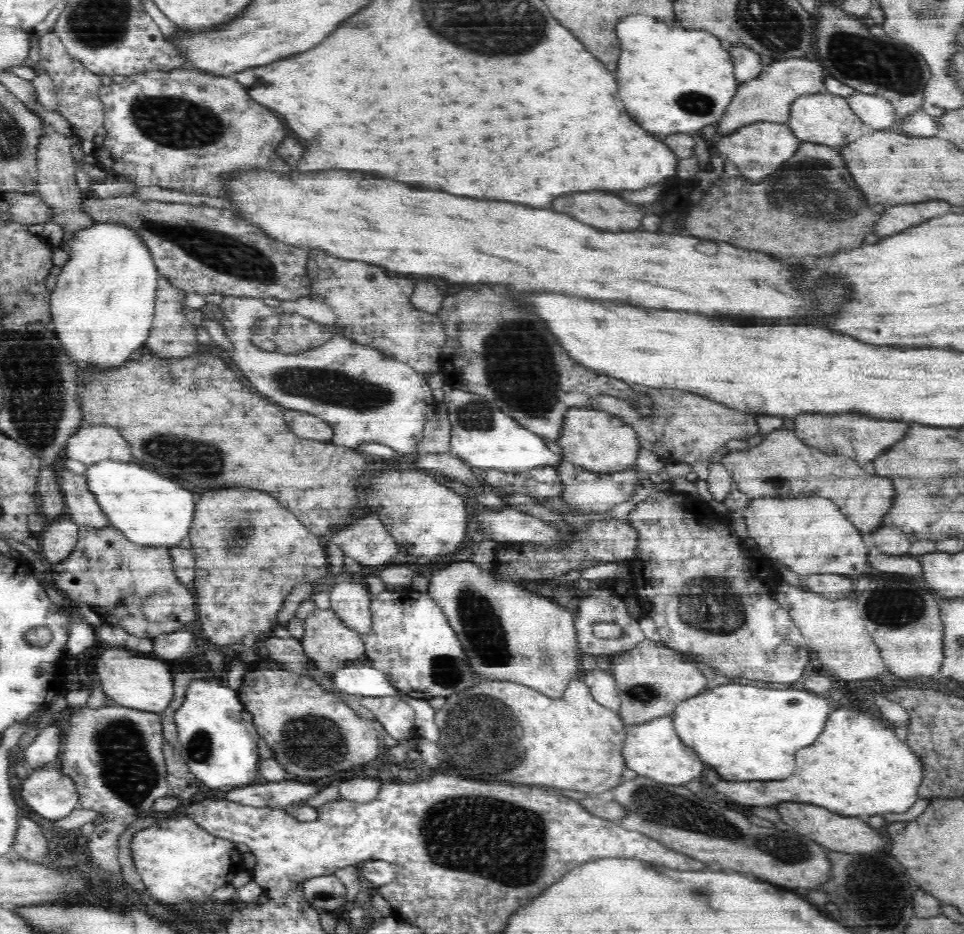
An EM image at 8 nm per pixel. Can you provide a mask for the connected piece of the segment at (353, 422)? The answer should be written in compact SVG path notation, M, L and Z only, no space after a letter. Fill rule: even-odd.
M224 296L219 308L214 313L220 314L218 317L223 325L223 330L234 344L230 359L234 361L234 365L238 365L238 369L246 375L246 378L250 378L252 386L258 388L258 392L266 394L268 398L272 398L274 402L278 402L286 408L303 410L329 422L333 428L331 442L350 446L354 449L365 442L377 442L391 446L401 454L416 451L416 444L423 440L423 428L426 426L427 420L434 414L434 408L437 404L434 396L432 396L433 390L426 380L427 376L410 367L408 363L390 357L390 354L362 345L338 333L338 330L334 330L339 326L334 309L311 297L300 297L295 301L281 301L278 306L272 307L266 305L260 298ZM271 314L280 322L287 322L290 314L301 314L311 321L322 324L322 326L328 326L328 330L332 328L332 338L318 348L288 352L289 354L262 350L261 347L256 347L252 343L251 334L254 325L260 319L268 318Z

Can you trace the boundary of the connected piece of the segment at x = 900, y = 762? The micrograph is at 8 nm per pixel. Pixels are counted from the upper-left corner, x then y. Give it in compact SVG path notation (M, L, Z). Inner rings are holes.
M840 706L830 712L826 726L822 734L816 738L814 744L798 750L796 754L798 768L792 776L784 780L722 780L718 778L714 784L706 786L708 790L716 790L724 796L730 796L736 802L750 804L750 806L772 806L780 800L792 800L792 802L808 802L808 804L820 804L826 809L832 810L838 815L880 815L883 813L906 813L908 808L920 799L917 793L918 787L925 777L925 760L904 740L900 740L894 728L886 723L886 720L874 714L862 712L852 706Z

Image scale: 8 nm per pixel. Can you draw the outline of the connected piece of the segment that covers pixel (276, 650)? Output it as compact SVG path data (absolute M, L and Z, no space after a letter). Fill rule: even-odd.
M276 631L264 642L269 656L277 660L283 668L292 668L296 672L307 672L307 656L303 651L301 640Z

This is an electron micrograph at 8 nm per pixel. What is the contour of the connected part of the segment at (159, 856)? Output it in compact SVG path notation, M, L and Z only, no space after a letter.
M187 813L179 816L172 814L168 818L162 818L158 824L155 823L149 828L138 830L132 836L131 841L132 860L138 875L142 877L147 892L162 902L182 902L182 900L198 900L198 898L202 900L205 896L210 895L212 890L232 883L238 871L243 870L241 853L235 844L208 833Z

